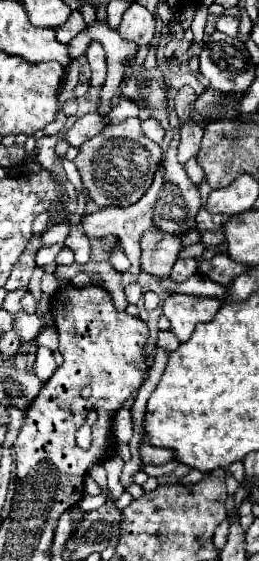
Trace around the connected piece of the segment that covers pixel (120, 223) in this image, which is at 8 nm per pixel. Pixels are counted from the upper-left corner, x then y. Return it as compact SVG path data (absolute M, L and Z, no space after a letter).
M163 169L157 171L153 185L149 187L149 191L147 191L135 205L129 205L129 207L105 207L105 209L99 209L97 213L91 213L91 215L85 215L85 217L83 217L83 229L85 229L85 233L87 233L89 239L101 239L101 237L105 237L105 235L115 235L115 237L121 241L123 251L125 251L125 255L127 255L129 261L131 261L131 267L122 273L124 286L138 281L141 272L139 262L141 247L139 247L139 241L141 241L143 233L153 227L151 215L153 215L153 205L155 205L155 199L157 199L157 193L159 193L161 185L163 185Z

